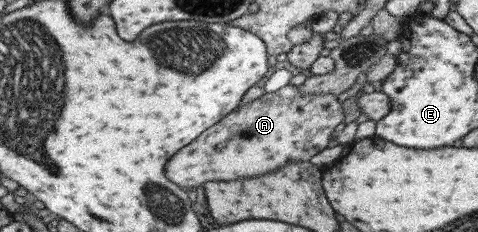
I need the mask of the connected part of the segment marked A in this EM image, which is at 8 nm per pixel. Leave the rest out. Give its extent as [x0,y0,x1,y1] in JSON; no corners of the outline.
[166,84,343,188]

